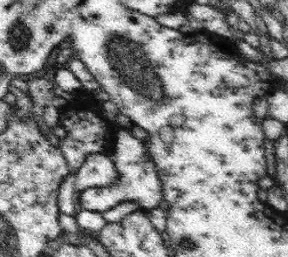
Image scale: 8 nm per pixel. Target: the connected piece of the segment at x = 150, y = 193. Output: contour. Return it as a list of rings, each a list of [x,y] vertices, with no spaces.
[[[124,128],[114,133],[115,137],[110,139],[107,152],[119,174],[119,179],[111,187],[92,187],[82,190],[79,195],[80,207],[101,213],[124,202],[134,202],[146,212],[157,208],[161,199],[161,182],[157,173],[154,172],[153,161],[146,155],[143,141],[131,135]]]

